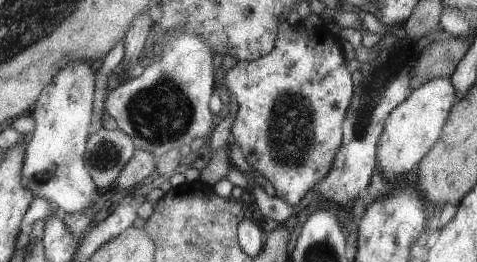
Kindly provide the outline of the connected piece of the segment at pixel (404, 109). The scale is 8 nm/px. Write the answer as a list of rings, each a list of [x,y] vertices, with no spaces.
[[[438,77],[413,89],[411,95],[387,116],[383,133],[377,141],[375,155],[376,165],[381,167],[381,173],[387,181],[393,178],[394,184],[397,184],[398,178],[412,171],[438,143],[439,136],[442,135],[443,128],[458,97],[451,78]]]

